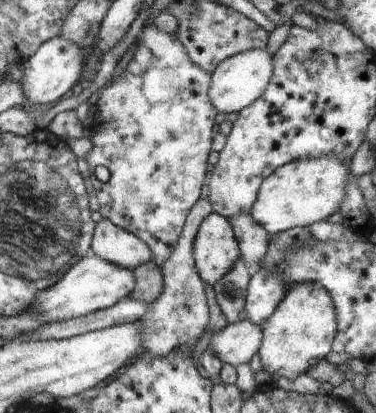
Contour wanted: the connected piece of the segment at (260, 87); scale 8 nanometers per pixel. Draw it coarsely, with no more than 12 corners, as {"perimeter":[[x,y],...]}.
{"perimeter":[[267,50],[225,59],[211,73],[218,113],[238,113],[265,93]]}

